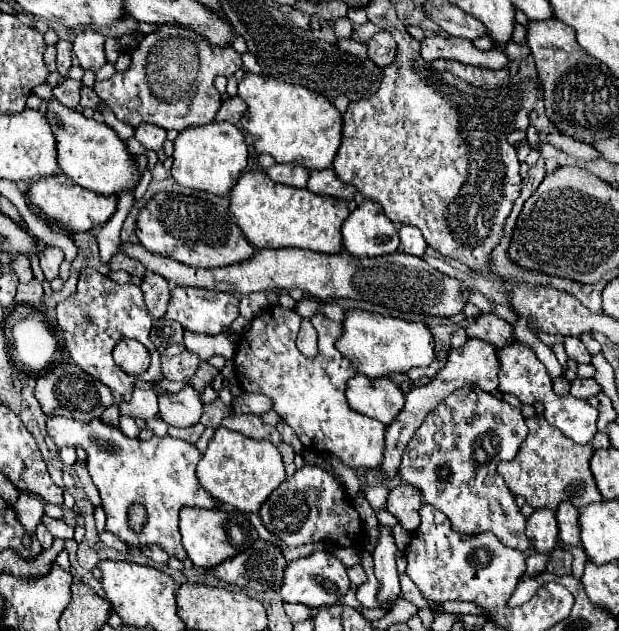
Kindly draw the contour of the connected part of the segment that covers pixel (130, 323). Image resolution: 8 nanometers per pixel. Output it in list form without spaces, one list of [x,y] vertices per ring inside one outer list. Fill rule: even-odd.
[[[88,268],[80,274],[76,292],[68,296],[64,302],[60,302],[56,306],[56,312],[58,312],[58,326],[66,340],[66,350],[70,358],[92,378],[106,384],[117,396],[123,396],[126,392],[132,391],[137,380],[162,380],[160,354],[148,338],[152,330],[152,316],[144,304],[144,294],[136,284],[132,282],[118,284],[110,276],[102,276],[96,270]],[[122,338],[134,338],[150,350],[152,362],[144,374],[130,376],[114,364],[112,350],[116,342],[120,342]]]

